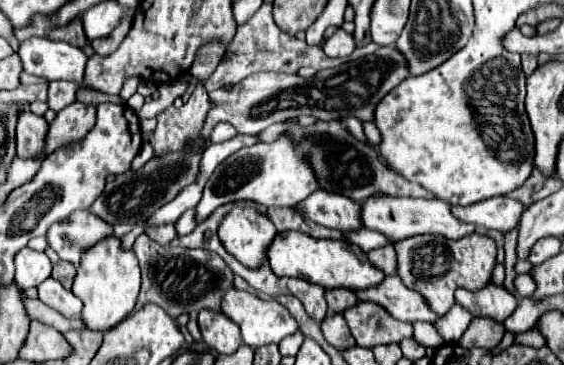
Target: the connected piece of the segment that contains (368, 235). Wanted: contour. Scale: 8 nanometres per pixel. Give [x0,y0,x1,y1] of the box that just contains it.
[344,228,388,252]

